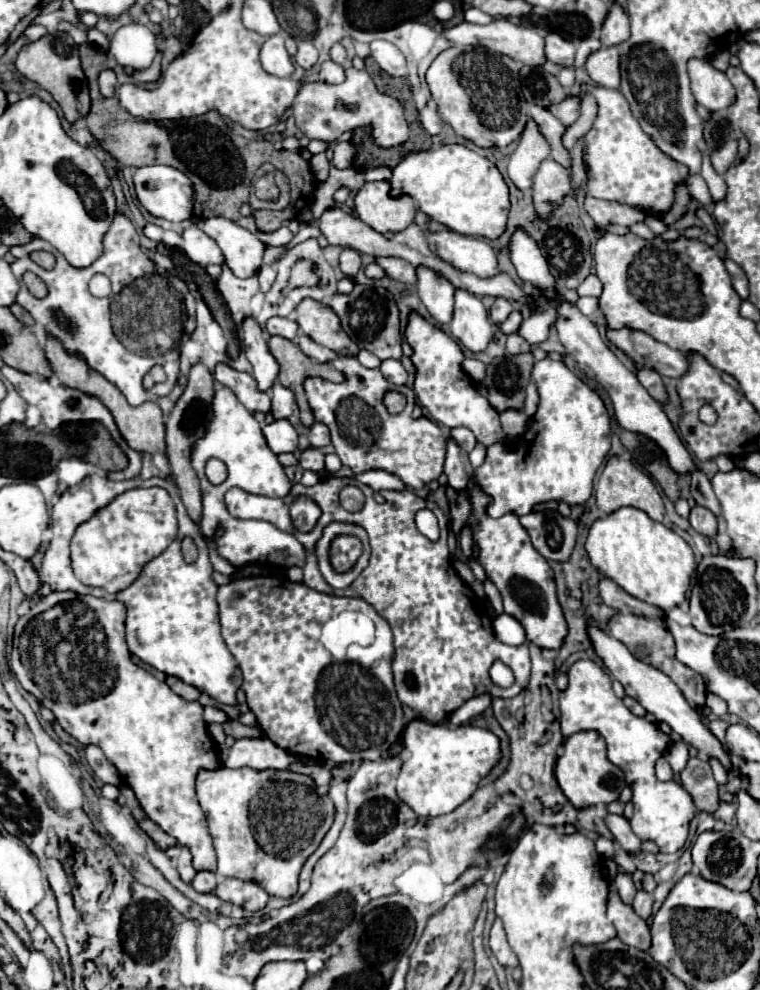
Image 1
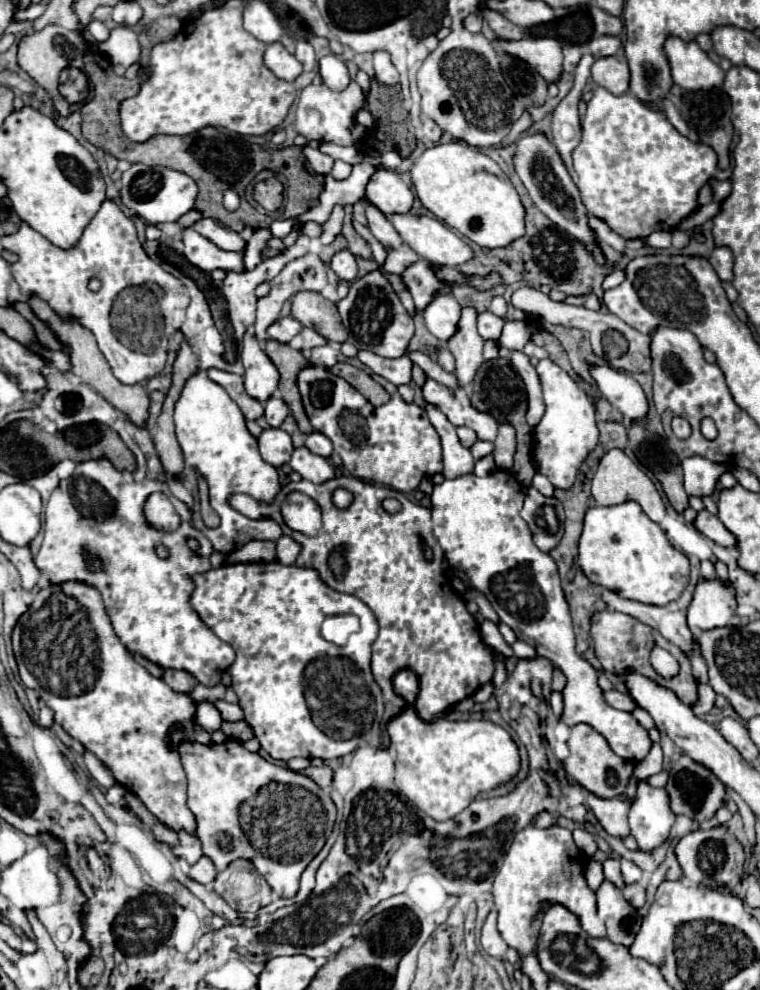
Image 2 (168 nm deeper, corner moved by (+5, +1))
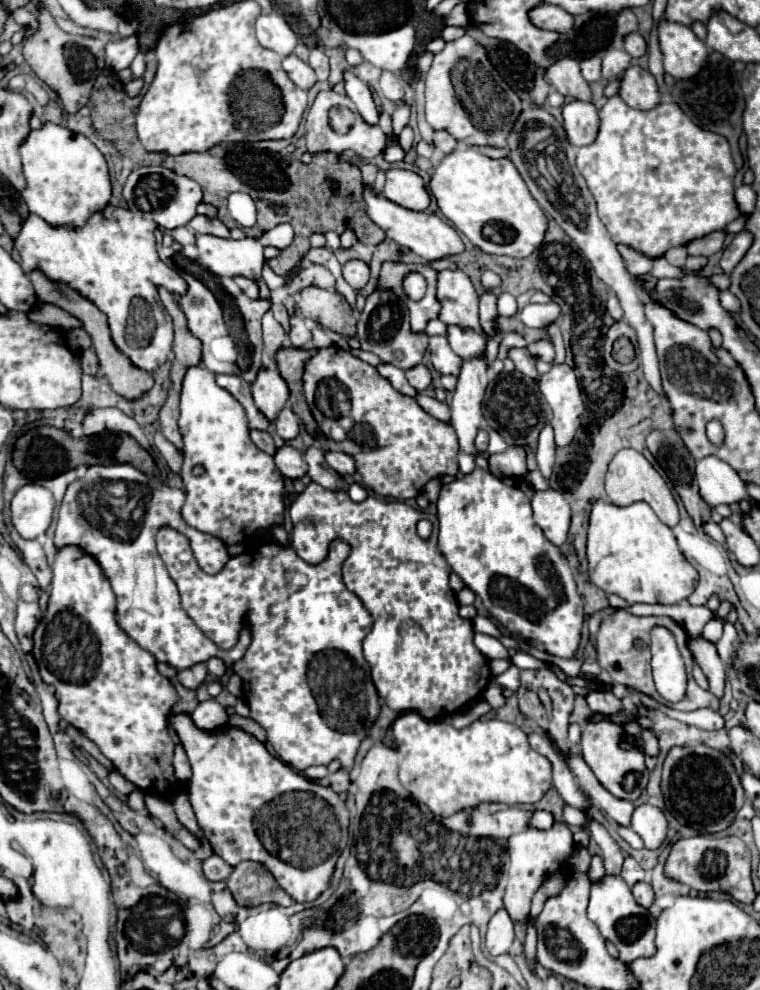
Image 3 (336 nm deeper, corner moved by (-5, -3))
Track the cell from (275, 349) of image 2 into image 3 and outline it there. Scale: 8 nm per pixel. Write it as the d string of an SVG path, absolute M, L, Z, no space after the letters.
M288 347L288 349L280 349L280 353L276 353L276 363L278 363L278 371L282 375L282 379L288 383L290 389L290 403L292 403L292 411L302 419L306 431L312 437L318 437L318 425L304 401L304 393L302 393L302 373L304 373L304 365L310 359L310 351L306 349L296 349L296 347Z

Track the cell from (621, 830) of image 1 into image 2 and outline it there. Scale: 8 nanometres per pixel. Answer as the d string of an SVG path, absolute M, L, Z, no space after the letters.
M588 795L588 805L608 835L614 835L620 839L626 839L630 835L630 827L626 819L630 801L600 799L594 795Z

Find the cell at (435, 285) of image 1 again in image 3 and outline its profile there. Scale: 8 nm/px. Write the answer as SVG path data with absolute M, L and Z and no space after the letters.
M448 327L448 341L454 353L466 361L482 357L486 353L486 339L478 333L472 333L472 329Z

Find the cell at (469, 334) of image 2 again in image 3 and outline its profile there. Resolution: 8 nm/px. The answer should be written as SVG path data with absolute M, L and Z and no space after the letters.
M486 359L484 361L464 361L462 365L462 373L458 375L458 385L454 389L454 399L450 403L450 423L456 429L458 441L460 441L460 451L458 451L458 463L460 463L460 471L462 473L472 473L476 469L476 457L478 451L474 447L474 439L476 433L480 429L480 421L482 421L482 399L484 399L484 391L488 385L488 373L486 373Z

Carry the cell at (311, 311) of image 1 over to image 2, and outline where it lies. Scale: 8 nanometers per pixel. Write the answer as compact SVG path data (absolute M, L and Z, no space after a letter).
M300 291L290 301L292 301L292 317L298 319L304 327L312 327L328 341L344 343L348 339L348 333L338 317L336 305L324 299L320 293Z

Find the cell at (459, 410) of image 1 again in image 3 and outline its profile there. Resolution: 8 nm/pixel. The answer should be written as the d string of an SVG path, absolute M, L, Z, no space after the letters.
M492 431L490 433L490 445L488 445L488 453L502 453L502 451L506 451L508 449L508 445L506 445L506 441L496 433L496 431Z

